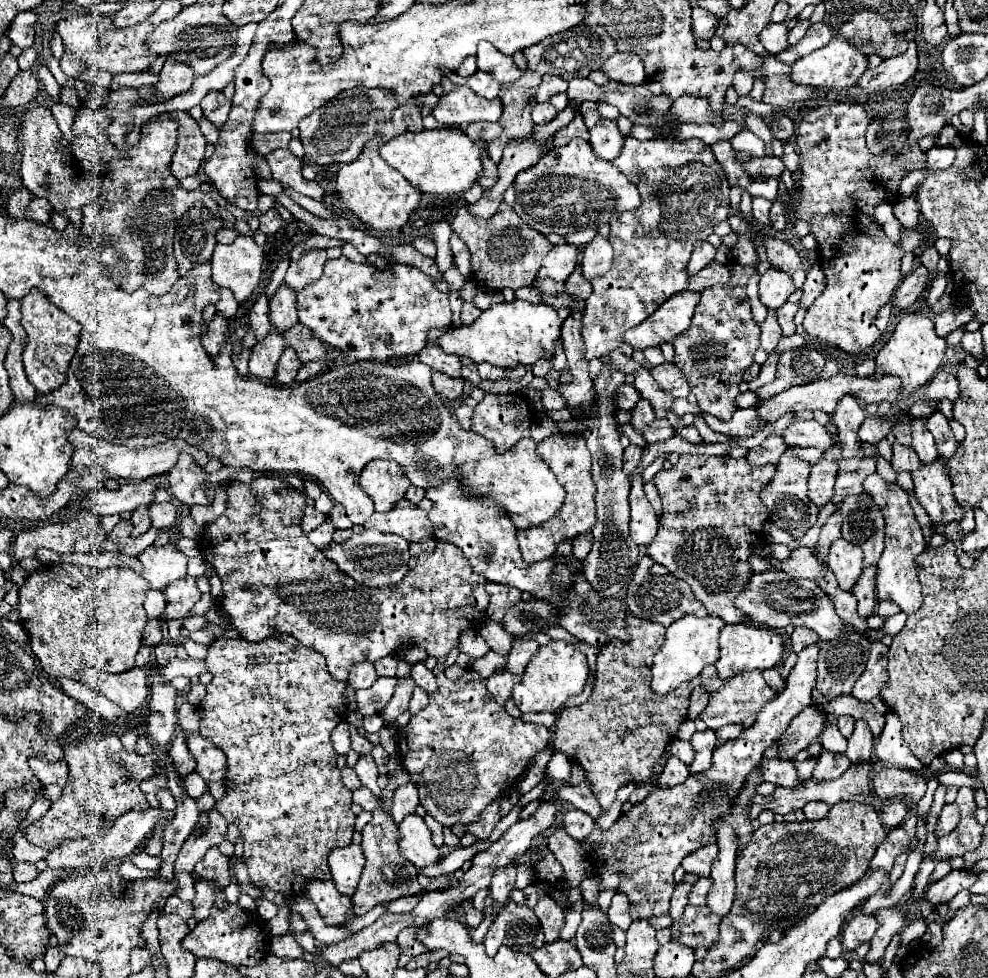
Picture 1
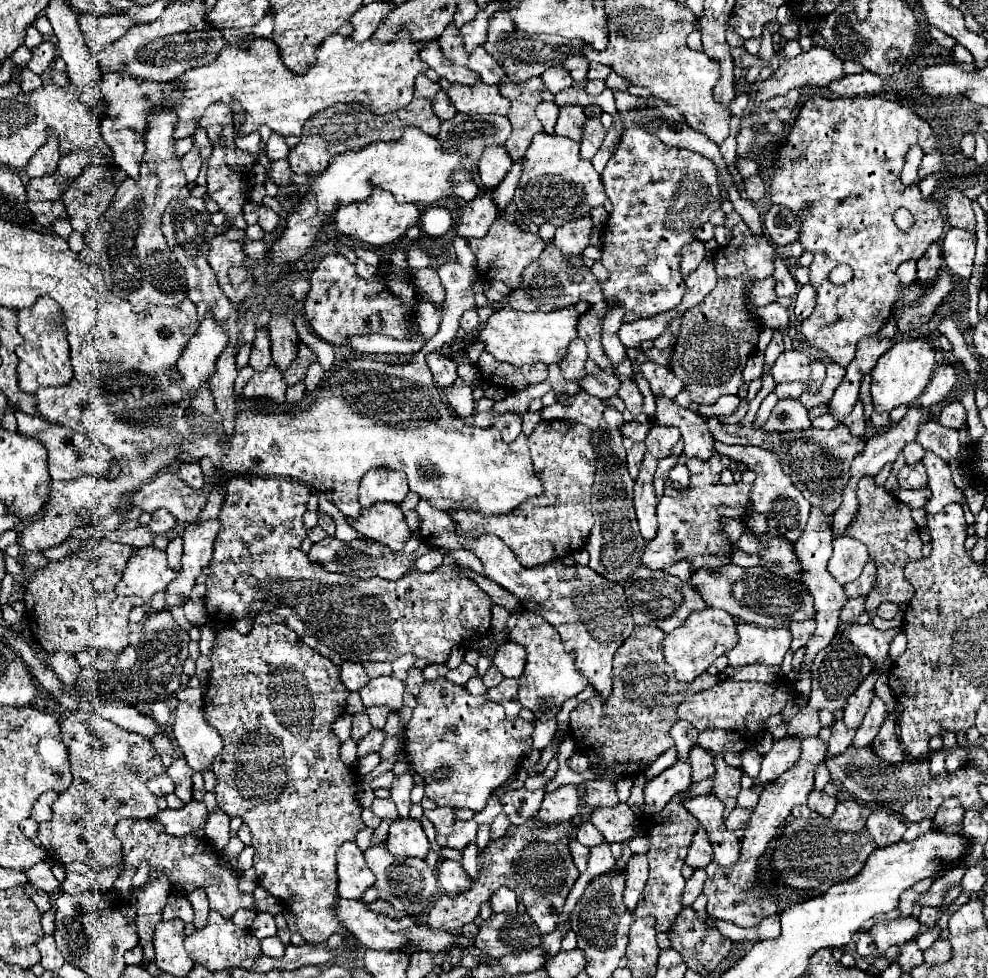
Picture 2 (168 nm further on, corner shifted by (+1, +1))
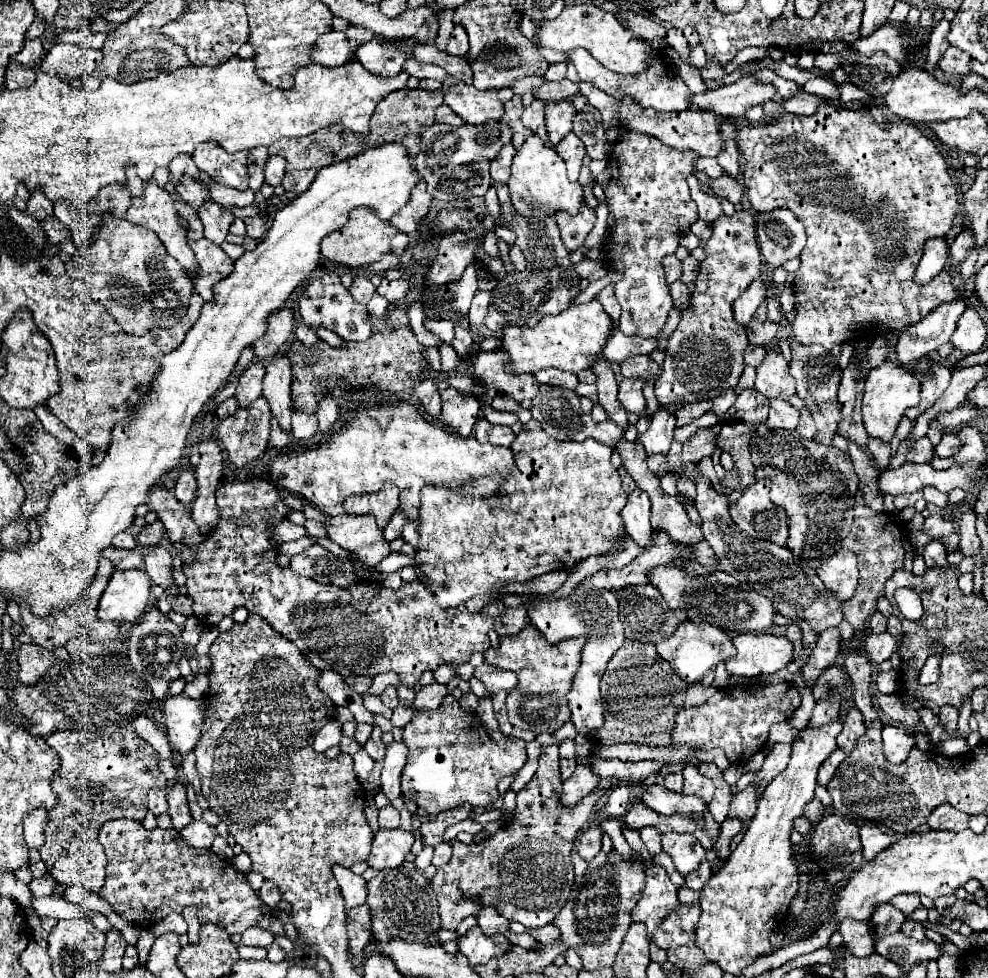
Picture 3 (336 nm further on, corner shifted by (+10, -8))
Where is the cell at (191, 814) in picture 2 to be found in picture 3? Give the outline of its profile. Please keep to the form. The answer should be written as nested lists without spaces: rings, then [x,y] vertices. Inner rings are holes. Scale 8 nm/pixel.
[[[193,819],[187,827],[183,827],[183,829],[177,831],[175,843],[189,845],[189,847],[205,847],[207,849],[207,847],[211,847],[211,843],[213,843],[215,837],[217,837],[215,827],[207,825],[203,819],[199,819],[199,821]]]

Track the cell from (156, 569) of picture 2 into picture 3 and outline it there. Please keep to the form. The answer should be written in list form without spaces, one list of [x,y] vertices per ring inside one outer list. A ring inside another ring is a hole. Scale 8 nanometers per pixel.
[[[115,569],[101,595],[97,619],[115,623],[137,621],[151,603],[151,577],[143,569]]]

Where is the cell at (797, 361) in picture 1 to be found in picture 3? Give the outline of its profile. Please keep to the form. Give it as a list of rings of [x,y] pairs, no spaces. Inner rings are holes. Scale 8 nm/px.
[[[769,351],[763,363],[757,367],[757,381],[755,389],[765,397],[779,397],[789,399],[795,395],[795,379],[789,375],[787,361],[781,353]]]

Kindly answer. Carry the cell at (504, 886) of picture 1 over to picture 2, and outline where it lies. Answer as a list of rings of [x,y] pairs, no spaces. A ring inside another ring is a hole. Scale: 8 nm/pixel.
[[[500,888],[490,898],[490,906],[492,906],[494,912],[516,912],[518,900],[516,900],[516,894],[510,888]]]

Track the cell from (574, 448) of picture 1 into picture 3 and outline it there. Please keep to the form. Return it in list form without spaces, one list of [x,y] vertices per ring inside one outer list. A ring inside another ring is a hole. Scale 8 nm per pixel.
[[[531,419],[527,425],[523,425],[523,431],[515,437],[515,441],[511,443],[511,449],[515,453],[515,467],[513,467],[513,475],[505,477],[505,479],[485,479],[485,483],[481,483],[481,487],[477,487],[477,491],[461,491],[461,493],[451,493],[445,491],[443,487],[423,487],[421,491],[421,511],[419,511],[419,521],[421,521],[421,531],[419,531],[419,547],[417,547],[417,555],[415,555],[415,565],[425,573],[427,581],[425,585],[437,595],[437,603],[439,607],[451,609],[457,607],[459,603],[465,603],[469,597],[473,595],[481,595],[481,597],[489,597],[489,589],[495,589],[499,593],[507,593],[507,589],[503,587],[503,583],[525,583],[529,579],[535,579],[543,573],[549,571],[569,571],[571,567],[575,567],[581,559],[587,559],[591,555],[599,555],[601,551],[607,551],[615,539],[619,539],[619,535],[625,533],[625,527],[621,523],[621,507],[625,507],[625,491],[621,489],[621,479],[617,469],[611,465],[611,447],[605,447],[603,443],[597,443],[595,439],[585,439],[581,443],[577,441],[557,441],[553,437],[549,437],[541,425]],[[491,491],[499,491],[503,495],[503,503],[489,507],[481,501],[481,495],[489,495]]]

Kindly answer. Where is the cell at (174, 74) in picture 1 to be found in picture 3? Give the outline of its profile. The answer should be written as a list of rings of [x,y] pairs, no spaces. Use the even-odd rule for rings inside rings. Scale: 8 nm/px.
[[[103,213],[99,227],[95,227],[93,235],[89,241],[77,247],[77,253],[69,257],[65,263],[67,275],[73,279],[81,279],[89,285],[91,297],[101,303],[109,313],[117,319],[121,329],[129,335],[143,335],[145,331],[153,327],[173,327],[179,323],[179,319],[185,315],[189,297],[193,293],[193,283],[187,277],[187,273],[181,269],[177,261],[169,261],[169,253],[153,235],[149,229],[139,229],[139,225],[129,223],[127,219],[115,217],[113,213]]]

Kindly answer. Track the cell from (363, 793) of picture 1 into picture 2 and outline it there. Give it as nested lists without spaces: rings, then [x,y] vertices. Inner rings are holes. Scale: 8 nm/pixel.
[[[374,798],[374,804],[372,804],[372,812],[382,818],[382,820],[398,820],[400,814],[398,814],[398,808],[394,806],[394,802],[388,800],[380,800],[380,798]]]

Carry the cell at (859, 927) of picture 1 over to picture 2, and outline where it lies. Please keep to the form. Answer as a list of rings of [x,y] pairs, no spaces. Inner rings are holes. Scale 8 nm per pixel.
[[[894,918],[870,930],[878,952],[886,952],[890,946],[900,946],[916,940],[922,934],[922,924],[916,918]]]

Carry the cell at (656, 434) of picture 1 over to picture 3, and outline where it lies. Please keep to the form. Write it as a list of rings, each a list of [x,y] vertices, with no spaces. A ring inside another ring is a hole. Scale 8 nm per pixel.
[[[541,385],[539,395],[533,399],[531,413],[533,413],[533,419],[541,423],[543,431],[547,431],[551,437],[555,437],[559,441],[583,441],[583,439],[593,437],[593,439],[597,439],[597,441],[601,441],[605,445],[615,447],[625,435],[625,431],[621,427],[617,427],[617,423],[613,423],[613,421],[595,423],[591,419],[591,415],[581,413],[579,397],[577,397],[575,391],[565,391],[565,389],[553,387],[553,385]]]

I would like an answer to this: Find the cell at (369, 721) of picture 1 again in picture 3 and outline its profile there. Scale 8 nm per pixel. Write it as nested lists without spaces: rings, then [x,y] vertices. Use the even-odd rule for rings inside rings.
[[[341,737],[341,741],[339,741],[339,749],[341,749],[341,753],[355,755],[355,753],[361,749],[361,745],[355,741],[355,737]]]

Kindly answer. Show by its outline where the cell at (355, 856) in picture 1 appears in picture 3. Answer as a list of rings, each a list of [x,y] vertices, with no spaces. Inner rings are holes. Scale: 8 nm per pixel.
[[[333,865],[333,875],[339,883],[347,909],[353,909],[353,907],[359,907],[365,903],[367,887],[365,887],[365,879],[361,875],[355,875],[351,869],[347,869],[343,865]]]

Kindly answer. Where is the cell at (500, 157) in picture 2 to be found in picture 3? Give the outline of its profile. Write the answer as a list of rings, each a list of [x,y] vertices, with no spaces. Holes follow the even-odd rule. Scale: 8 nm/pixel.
[[[505,145],[501,149],[501,153],[491,161],[489,173],[491,173],[491,183],[507,183],[509,179],[509,167],[511,167],[511,159],[515,155],[513,145]]]

